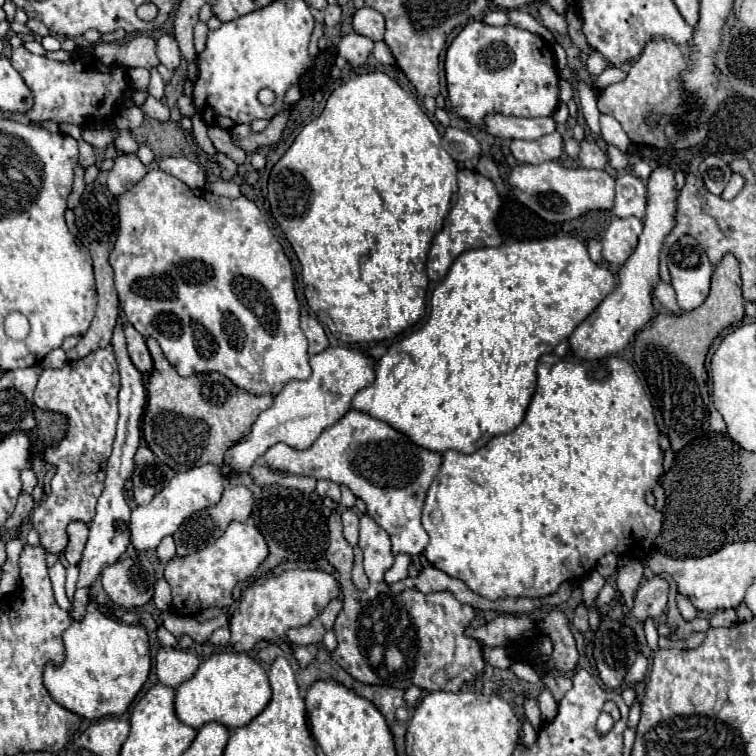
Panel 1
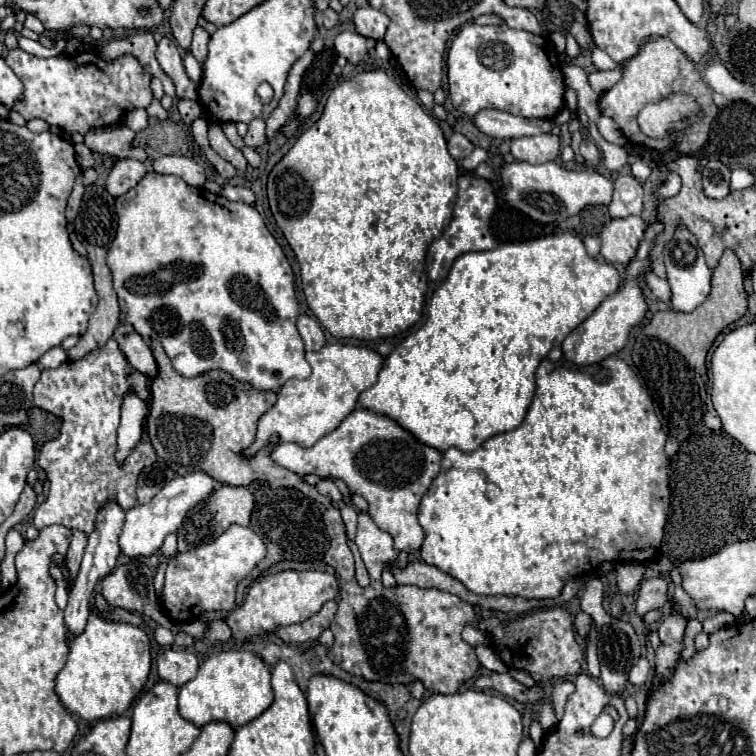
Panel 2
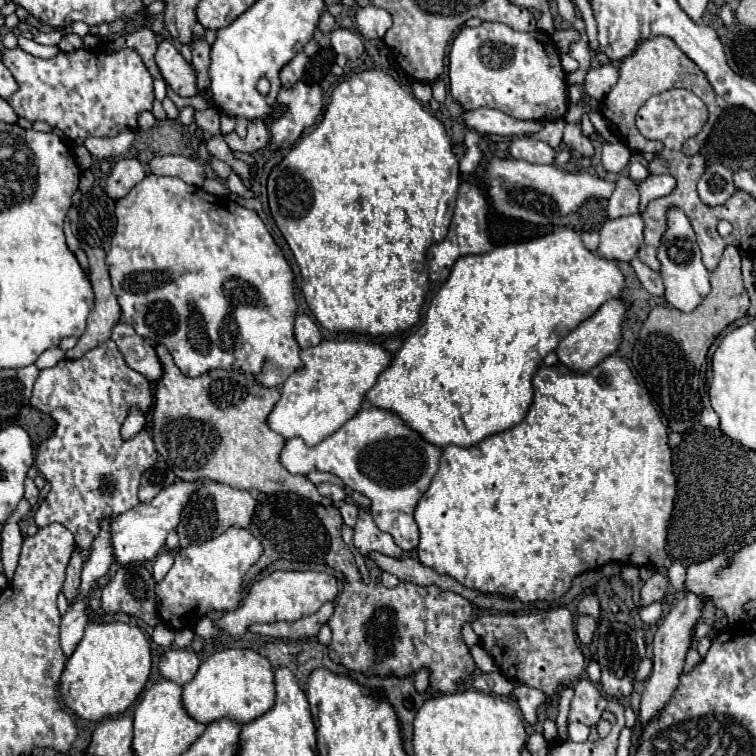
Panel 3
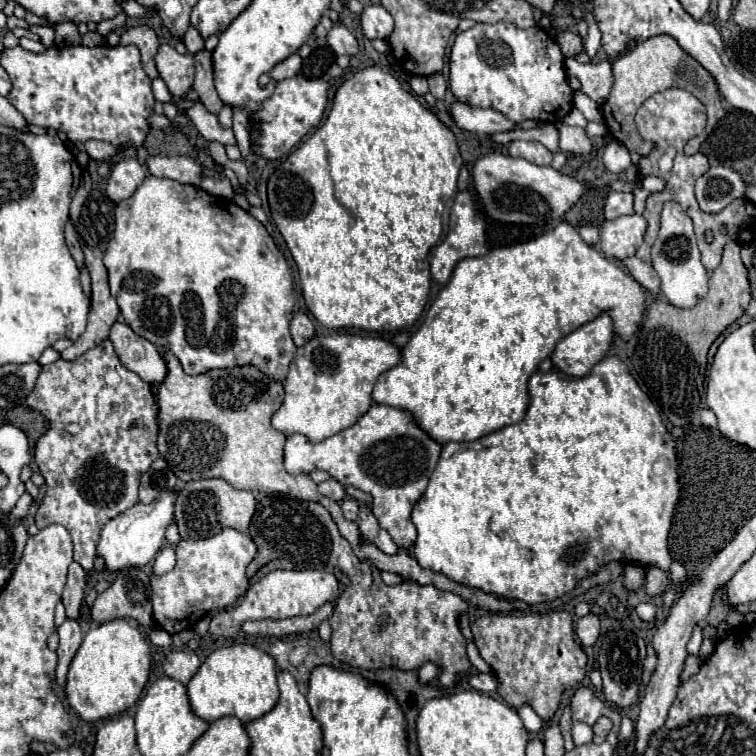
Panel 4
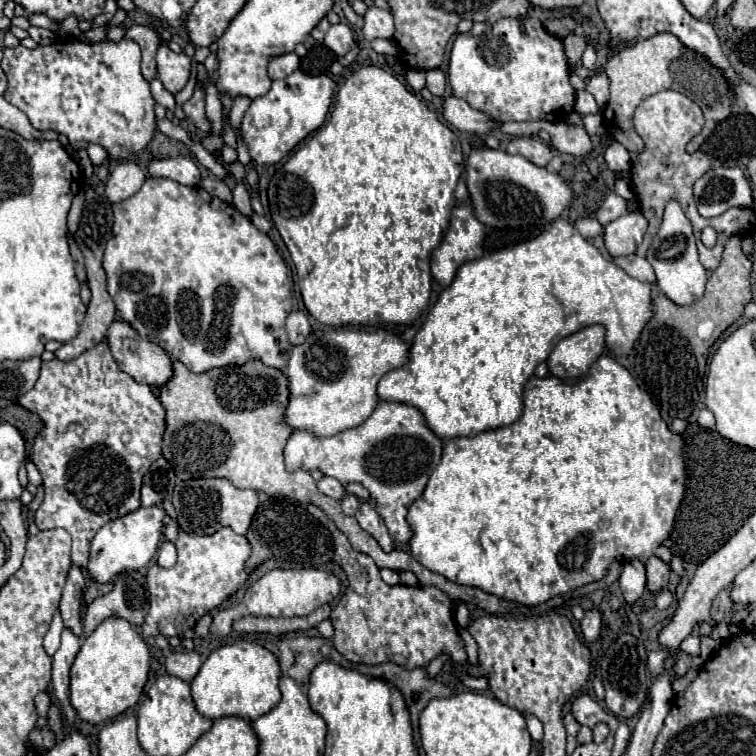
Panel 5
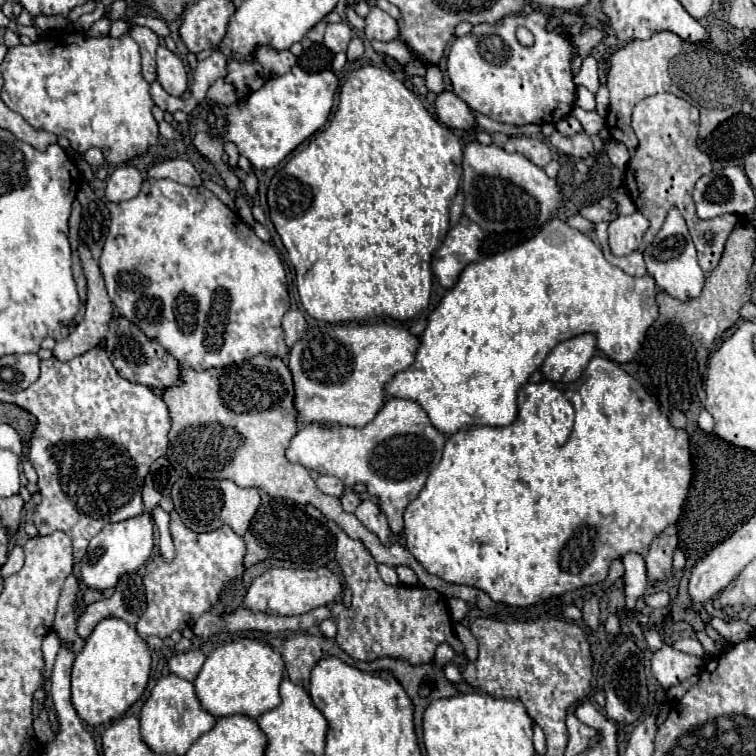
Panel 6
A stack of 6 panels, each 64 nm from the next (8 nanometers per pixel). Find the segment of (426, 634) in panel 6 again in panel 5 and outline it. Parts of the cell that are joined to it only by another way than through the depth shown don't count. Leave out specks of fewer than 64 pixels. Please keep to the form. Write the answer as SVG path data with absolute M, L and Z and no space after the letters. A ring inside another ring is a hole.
M310 504L308 512L330 528L334 536L334 544L336 544L334 560L344 568L350 582L346 594L336 604L330 616L336 630L332 642L334 642L334 648L344 658L356 664L396 662L396 664L404 664L406 668L418 668L418 666L426 666L440 652L448 652L452 662L466 662L464 642L458 634L458 628L452 616L454 602L448 596L444 596L444 592L440 592L434 586L406 586L404 584L388 586L380 578L380 570L376 568L376 562L368 554L354 550L348 538L334 526L332 520L324 516L324 512L318 506ZM390 610L392 610L392 616L396 612L394 626L390 626ZM416 614L424 616L424 622L418 622ZM426 616L428 616L428 622L426 622ZM398 622L402 628L398 626Z

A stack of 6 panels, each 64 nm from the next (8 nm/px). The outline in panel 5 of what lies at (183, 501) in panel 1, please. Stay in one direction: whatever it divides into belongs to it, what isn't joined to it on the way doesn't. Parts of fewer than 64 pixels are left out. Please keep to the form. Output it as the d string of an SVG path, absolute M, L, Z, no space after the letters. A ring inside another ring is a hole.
M160 506L140 508L138 512L132 512L128 516L122 516L122 518L116 518L104 524L90 544L90 558L86 566L86 572L90 574L90 578L98 584L108 584L124 570L138 570L138 568L148 566L162 538L162 516L164 514L166 512Z

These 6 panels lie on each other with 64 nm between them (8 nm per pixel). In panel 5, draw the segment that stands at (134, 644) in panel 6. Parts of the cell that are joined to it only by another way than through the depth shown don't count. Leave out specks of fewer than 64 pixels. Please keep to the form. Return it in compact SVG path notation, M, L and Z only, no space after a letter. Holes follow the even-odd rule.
M106 618L86 636L70 669L70 703L78 716L90 724L116 718L134 706L144 690L150 670L149 647L124 618Z

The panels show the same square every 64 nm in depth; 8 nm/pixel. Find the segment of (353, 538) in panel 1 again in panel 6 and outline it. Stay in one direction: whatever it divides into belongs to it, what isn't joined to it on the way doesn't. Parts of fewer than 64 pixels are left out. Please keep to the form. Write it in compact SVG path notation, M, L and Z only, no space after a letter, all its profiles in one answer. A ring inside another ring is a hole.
M346 488L344 496L342 496L340 500L342 500L342 506L344 506L344 510L346 510L346 512L354 512L354 510L356 510L356 506L360 504L360 496L358 496L352 488Z

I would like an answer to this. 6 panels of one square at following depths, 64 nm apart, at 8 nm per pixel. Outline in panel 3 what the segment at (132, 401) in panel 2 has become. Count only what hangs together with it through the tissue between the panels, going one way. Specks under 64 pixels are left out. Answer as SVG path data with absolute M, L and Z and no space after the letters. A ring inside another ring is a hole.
M132 410L132 412L128 414L124 426L122 426L122 436L124 436L124 438L134 436L136 432L142 430L144 424L146 424L146 416L144 416L140 410Z

